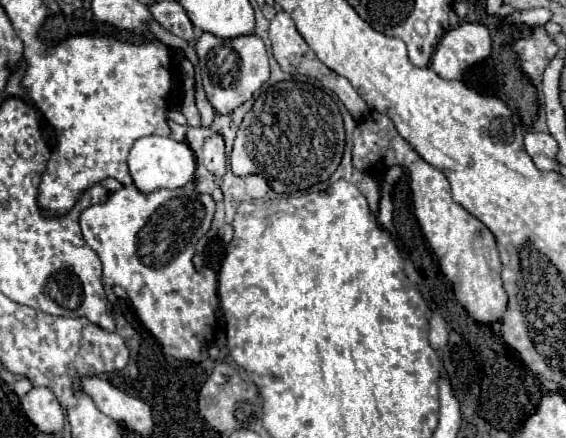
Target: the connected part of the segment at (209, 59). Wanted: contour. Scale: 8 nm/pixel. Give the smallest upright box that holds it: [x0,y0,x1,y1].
[196,32,270,112]

